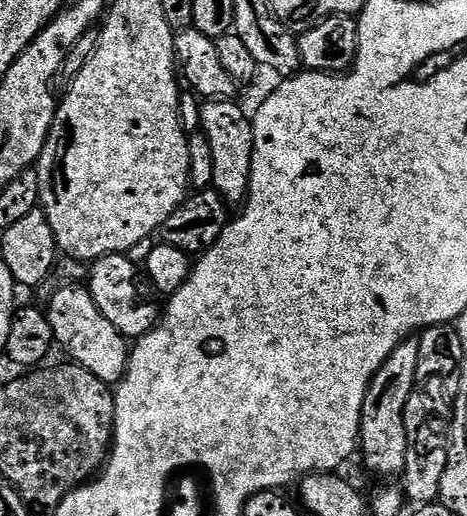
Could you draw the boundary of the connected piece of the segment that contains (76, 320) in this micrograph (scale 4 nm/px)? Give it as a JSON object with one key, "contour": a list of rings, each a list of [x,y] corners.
{"contour":[[[88,285],[59,287],[47,305],[47,313],[54,343],[62,346],[76,365],[87,368],[87,372],[99,376],[104,382],[116,384],[121,381],[129,366],[130,343],[117,331],[115,324],[99,312]]]}

